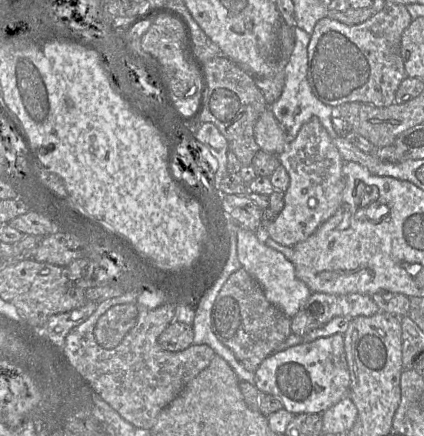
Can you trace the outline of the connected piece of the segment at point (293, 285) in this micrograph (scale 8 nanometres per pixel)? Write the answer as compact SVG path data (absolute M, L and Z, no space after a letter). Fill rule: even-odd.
M238 227L237 255L242 267L262 287L266 299L287 317L294 317L311 296L308 286L297 278L293 263L281 252L260 242L255 232Z

